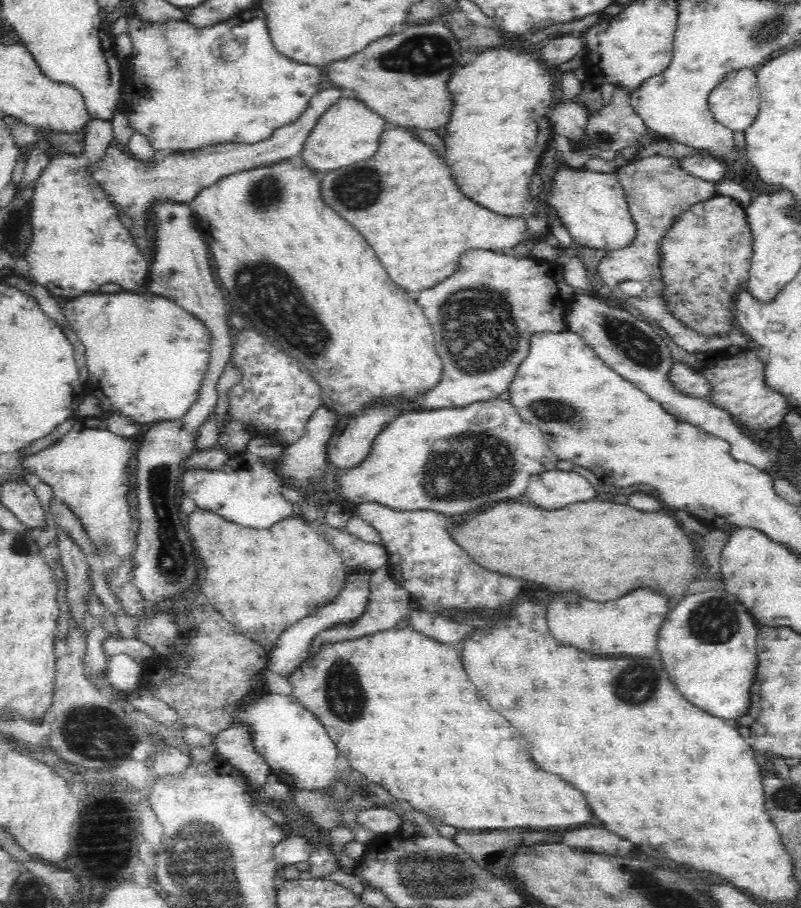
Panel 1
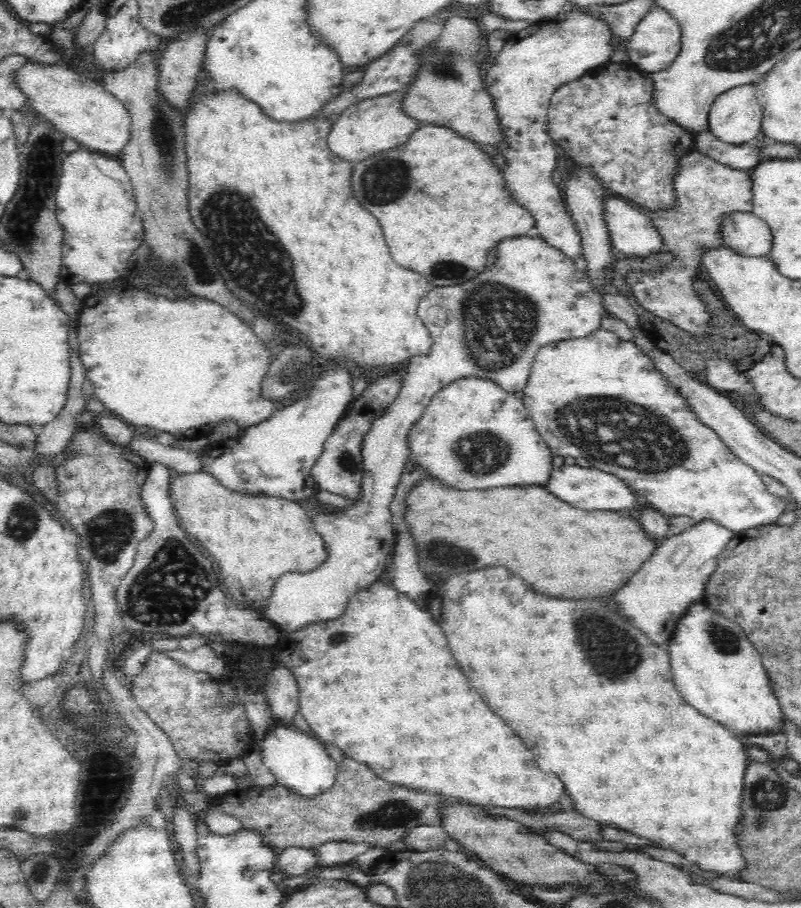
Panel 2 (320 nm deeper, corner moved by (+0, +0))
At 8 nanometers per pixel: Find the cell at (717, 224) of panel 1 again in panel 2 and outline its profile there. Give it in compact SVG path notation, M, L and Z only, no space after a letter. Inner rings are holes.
M731 212L721 224L723 244L744 256L766 256L773 247L767 222L753 212Z

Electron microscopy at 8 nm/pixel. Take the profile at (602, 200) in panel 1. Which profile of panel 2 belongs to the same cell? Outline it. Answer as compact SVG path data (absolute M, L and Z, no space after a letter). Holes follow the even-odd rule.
M609 195L605 200L605 219L611 243L627 257L660 252L663 240L647 212L632 203Z

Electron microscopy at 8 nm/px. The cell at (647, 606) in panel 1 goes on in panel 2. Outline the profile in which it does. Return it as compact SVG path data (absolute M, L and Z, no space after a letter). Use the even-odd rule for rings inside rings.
M704 519L696 521L684 532L662 540L650 558L630 578L630 582L616 592L614 602L620 604L620 614L640 628L650 640L654 640L654 644L666 644L687 608L703 601L704 588L716 558L728 546L733 535L729 528L712 519Z

